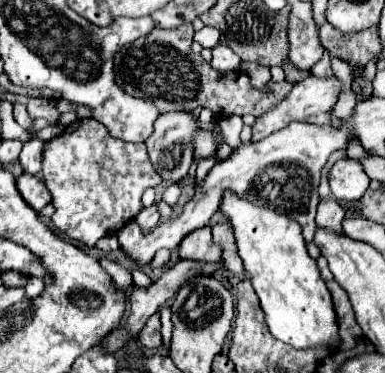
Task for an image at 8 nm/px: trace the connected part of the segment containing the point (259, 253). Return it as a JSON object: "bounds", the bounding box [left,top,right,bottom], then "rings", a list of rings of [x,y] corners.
{"bounds":[220,193,340,351],"rings":[[[224,193],[220,211],[234,227],[238,255],[244,261],[246,273],[252,277],[270,333],[300,351],[316,349],[318,345],[336,351],[340,347],[338,317],[316,261],[306,251],[300,225],[272,209],[250,205],[250,201],[232,193]]]}

